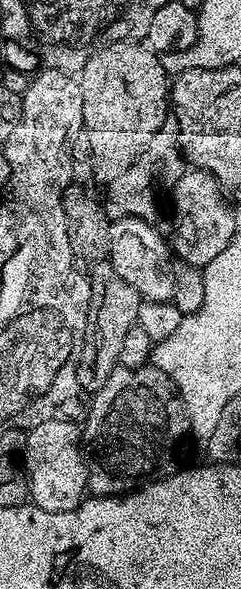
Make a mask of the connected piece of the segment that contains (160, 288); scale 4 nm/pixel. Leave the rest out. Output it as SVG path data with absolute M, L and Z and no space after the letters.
M120 216L109 226L108 258L113 268L144 300L170 302L174 293L173 261L168 242L157 233L158 228L145 219Z

